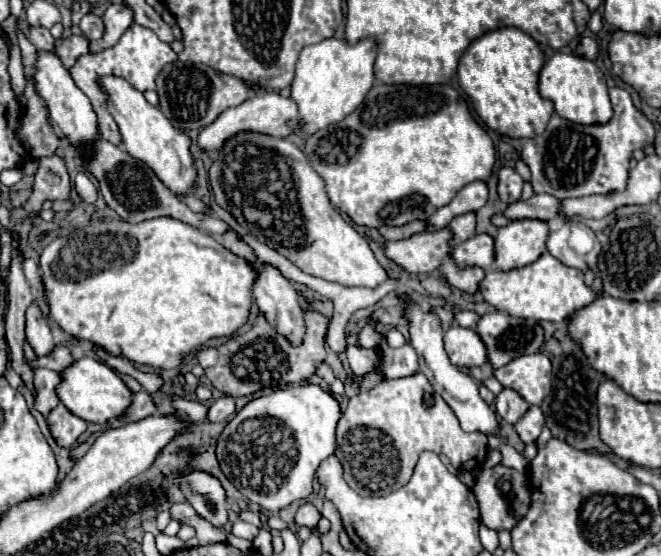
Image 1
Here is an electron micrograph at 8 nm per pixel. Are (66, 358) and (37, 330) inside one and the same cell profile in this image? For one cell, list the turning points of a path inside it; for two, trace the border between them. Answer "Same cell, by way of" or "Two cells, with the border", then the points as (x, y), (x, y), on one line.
Two cells, with the border (37, 357), (51, 356), (51, 353), (54, 353), (54, 350), (56, 349), (58, 343)

